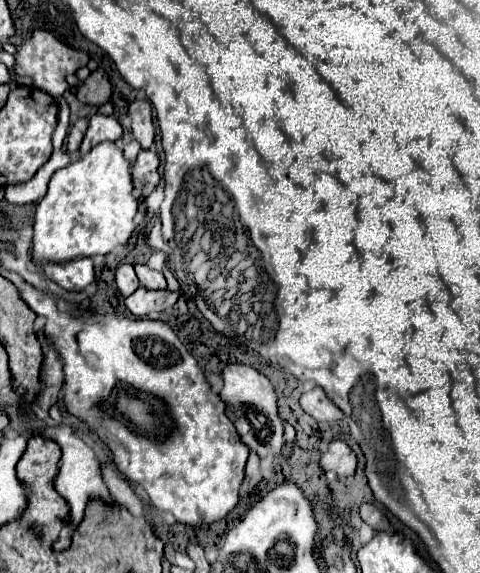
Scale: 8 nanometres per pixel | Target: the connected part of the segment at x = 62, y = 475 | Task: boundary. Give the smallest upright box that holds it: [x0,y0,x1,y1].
[37,425,117,551]

